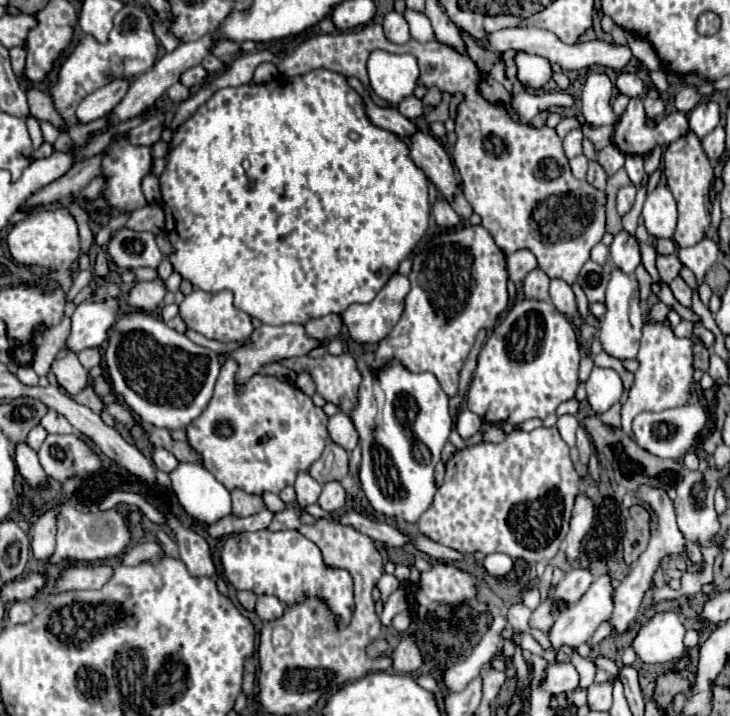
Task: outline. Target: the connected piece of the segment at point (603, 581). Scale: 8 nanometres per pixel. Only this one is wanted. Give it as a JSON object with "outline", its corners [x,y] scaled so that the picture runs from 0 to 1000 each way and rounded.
{"outline":[[[827,800],[814,809],[808,823],[795,834],[792,842],[775,848],[756,881],[753,881],[753,898],[759,906],[770,901],[792,904],[803,898],[819,873],[830,865],[836,865],[836,856],[841,851],[841,820],[836,811],[836,803]]]}

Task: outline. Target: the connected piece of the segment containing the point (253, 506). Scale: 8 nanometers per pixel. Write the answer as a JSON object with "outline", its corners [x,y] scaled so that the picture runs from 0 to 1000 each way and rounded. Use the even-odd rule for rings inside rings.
{"outline":[[[318,683],[318,719],[340,722],[362,711],[362,703],[353,691],[340,691],[332,683]]]}

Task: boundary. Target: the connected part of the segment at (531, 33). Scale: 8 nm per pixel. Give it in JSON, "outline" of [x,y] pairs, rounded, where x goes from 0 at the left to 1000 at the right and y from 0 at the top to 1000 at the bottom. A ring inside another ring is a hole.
{"outline":[[[704,38],[704,41],[688,41],[679,46],[671,46],[671,63],[679,71],[696,71],[696,68],[707,68],[707,71],[718,71],[718,74],[729,74],[729,77],[740,77],[748,80],[753,88],[764,88],[770,96],[803,96],[811,91],[825,91],[825,94],[836,94],[836,96],[852,96],[860,91],[863,85],[863,68],[858,63],[847,63],[847,60],[830,60],[822,54],[811,54],[811,57],[792,57],[792,63],[775,63],[770,60],[764,52],[759,52],[759,46],[737,41],[737,38]]]}

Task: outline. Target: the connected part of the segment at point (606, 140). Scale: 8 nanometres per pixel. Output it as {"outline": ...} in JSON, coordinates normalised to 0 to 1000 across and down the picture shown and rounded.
{"outline":[[[833,175],[833,177],[819,177],[819,180],[803,180],[800,177],[800,189],[814,200],[816,211],[825,208],[827,203],[836,203],[838,200],[838,186],[841,186],[841,177]]]}

